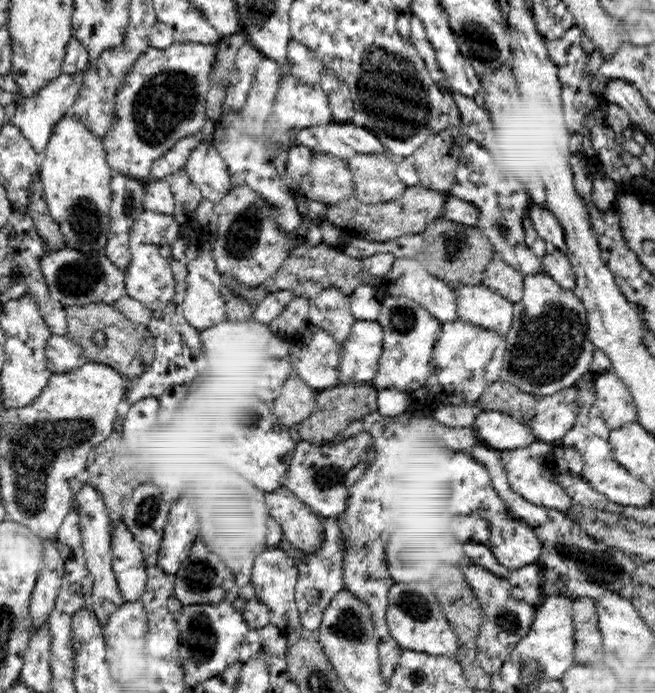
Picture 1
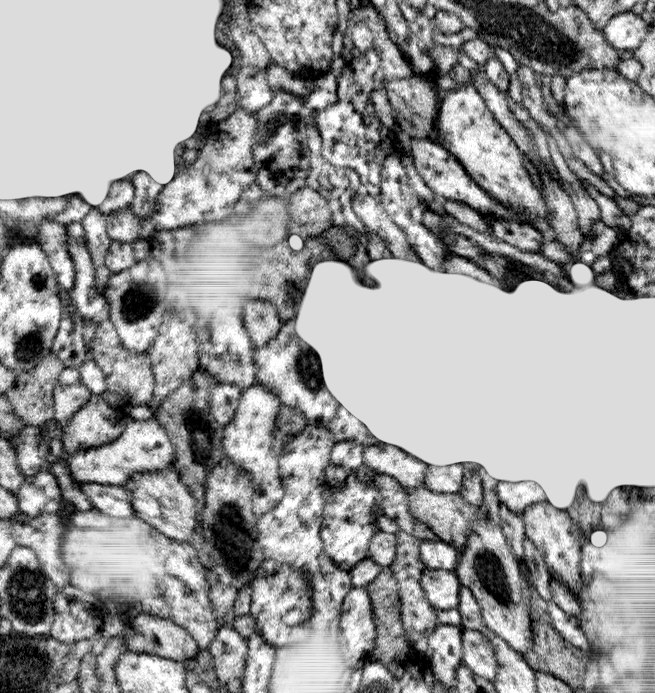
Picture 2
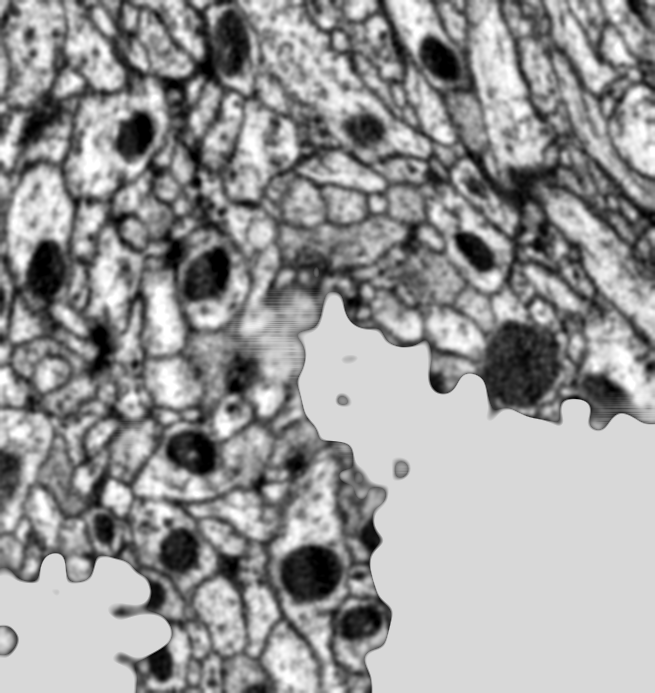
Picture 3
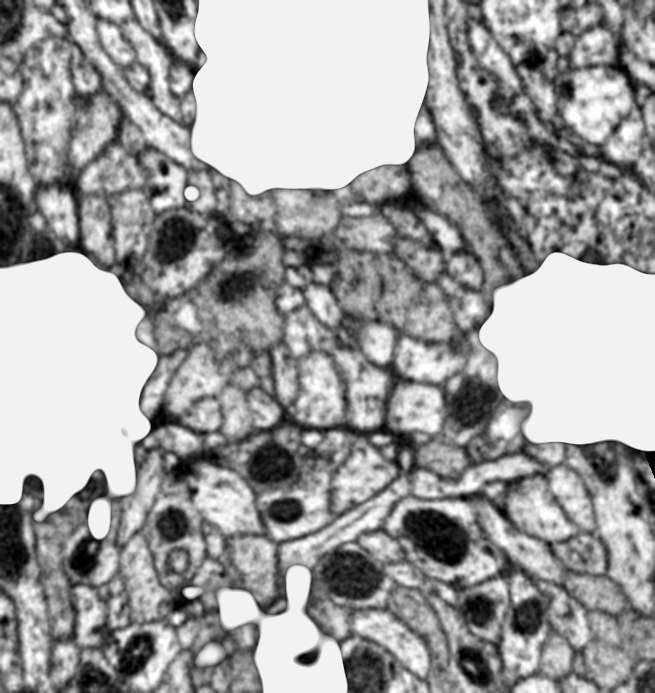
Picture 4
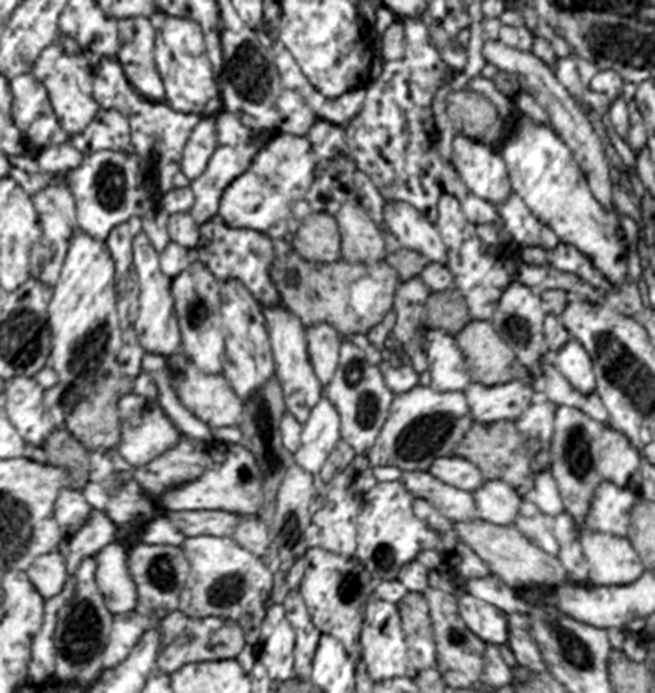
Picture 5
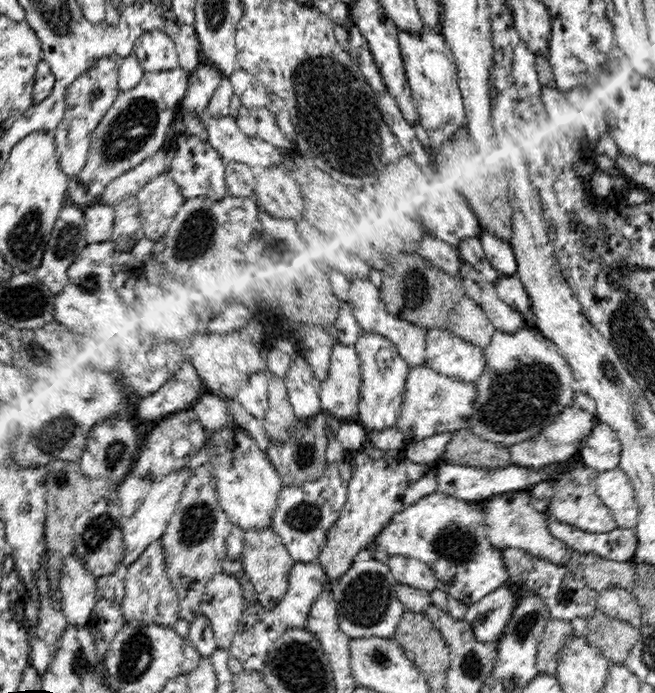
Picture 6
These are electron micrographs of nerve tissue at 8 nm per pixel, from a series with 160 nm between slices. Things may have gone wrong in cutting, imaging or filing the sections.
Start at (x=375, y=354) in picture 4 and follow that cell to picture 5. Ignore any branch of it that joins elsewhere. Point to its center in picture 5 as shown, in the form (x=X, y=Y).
(x=400, y=379)

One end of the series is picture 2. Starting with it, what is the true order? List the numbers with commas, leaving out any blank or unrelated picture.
2, 5, 3, 1, 6, 4

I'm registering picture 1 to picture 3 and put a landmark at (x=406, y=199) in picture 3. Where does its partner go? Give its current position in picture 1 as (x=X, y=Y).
(x=434, y=173)

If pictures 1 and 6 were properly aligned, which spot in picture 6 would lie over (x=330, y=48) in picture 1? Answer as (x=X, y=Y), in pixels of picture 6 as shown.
(x=280, y=77)

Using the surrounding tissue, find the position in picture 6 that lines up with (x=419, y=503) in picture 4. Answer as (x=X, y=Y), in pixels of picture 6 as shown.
(x=439, y=510)

